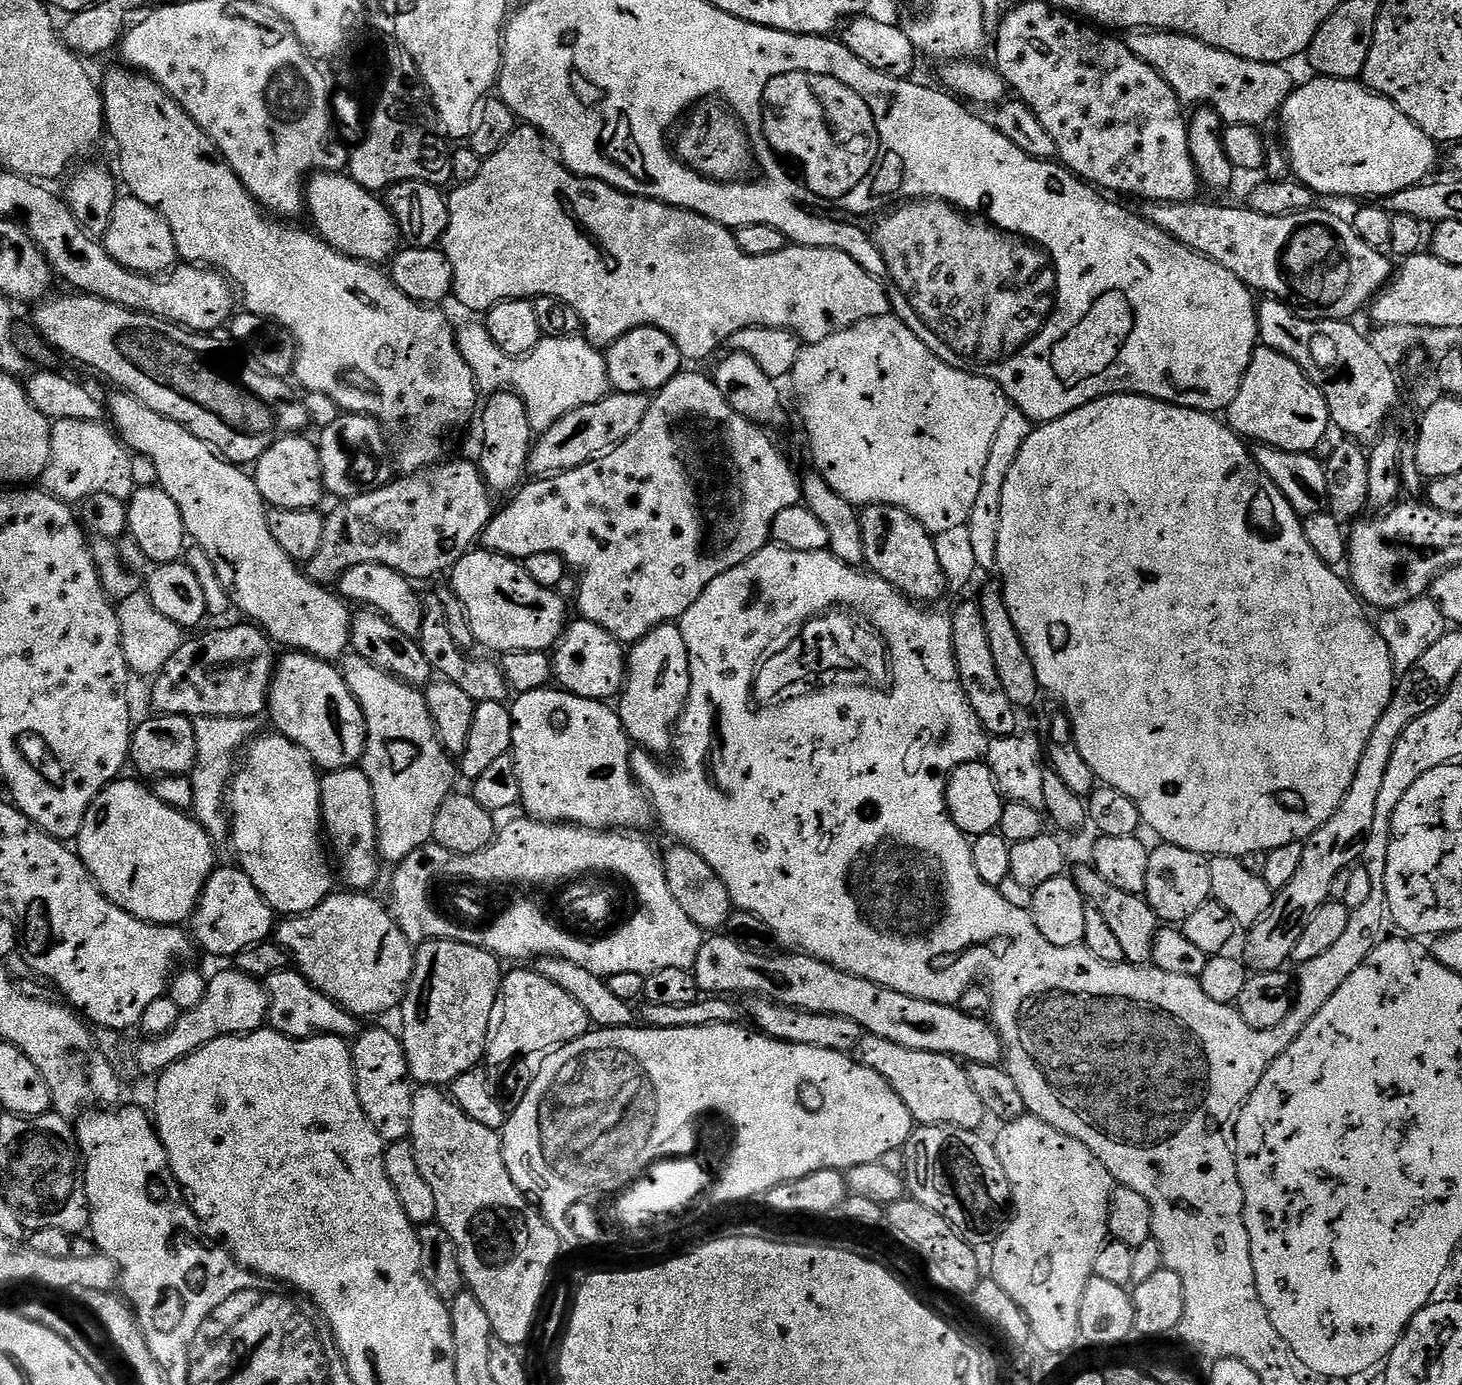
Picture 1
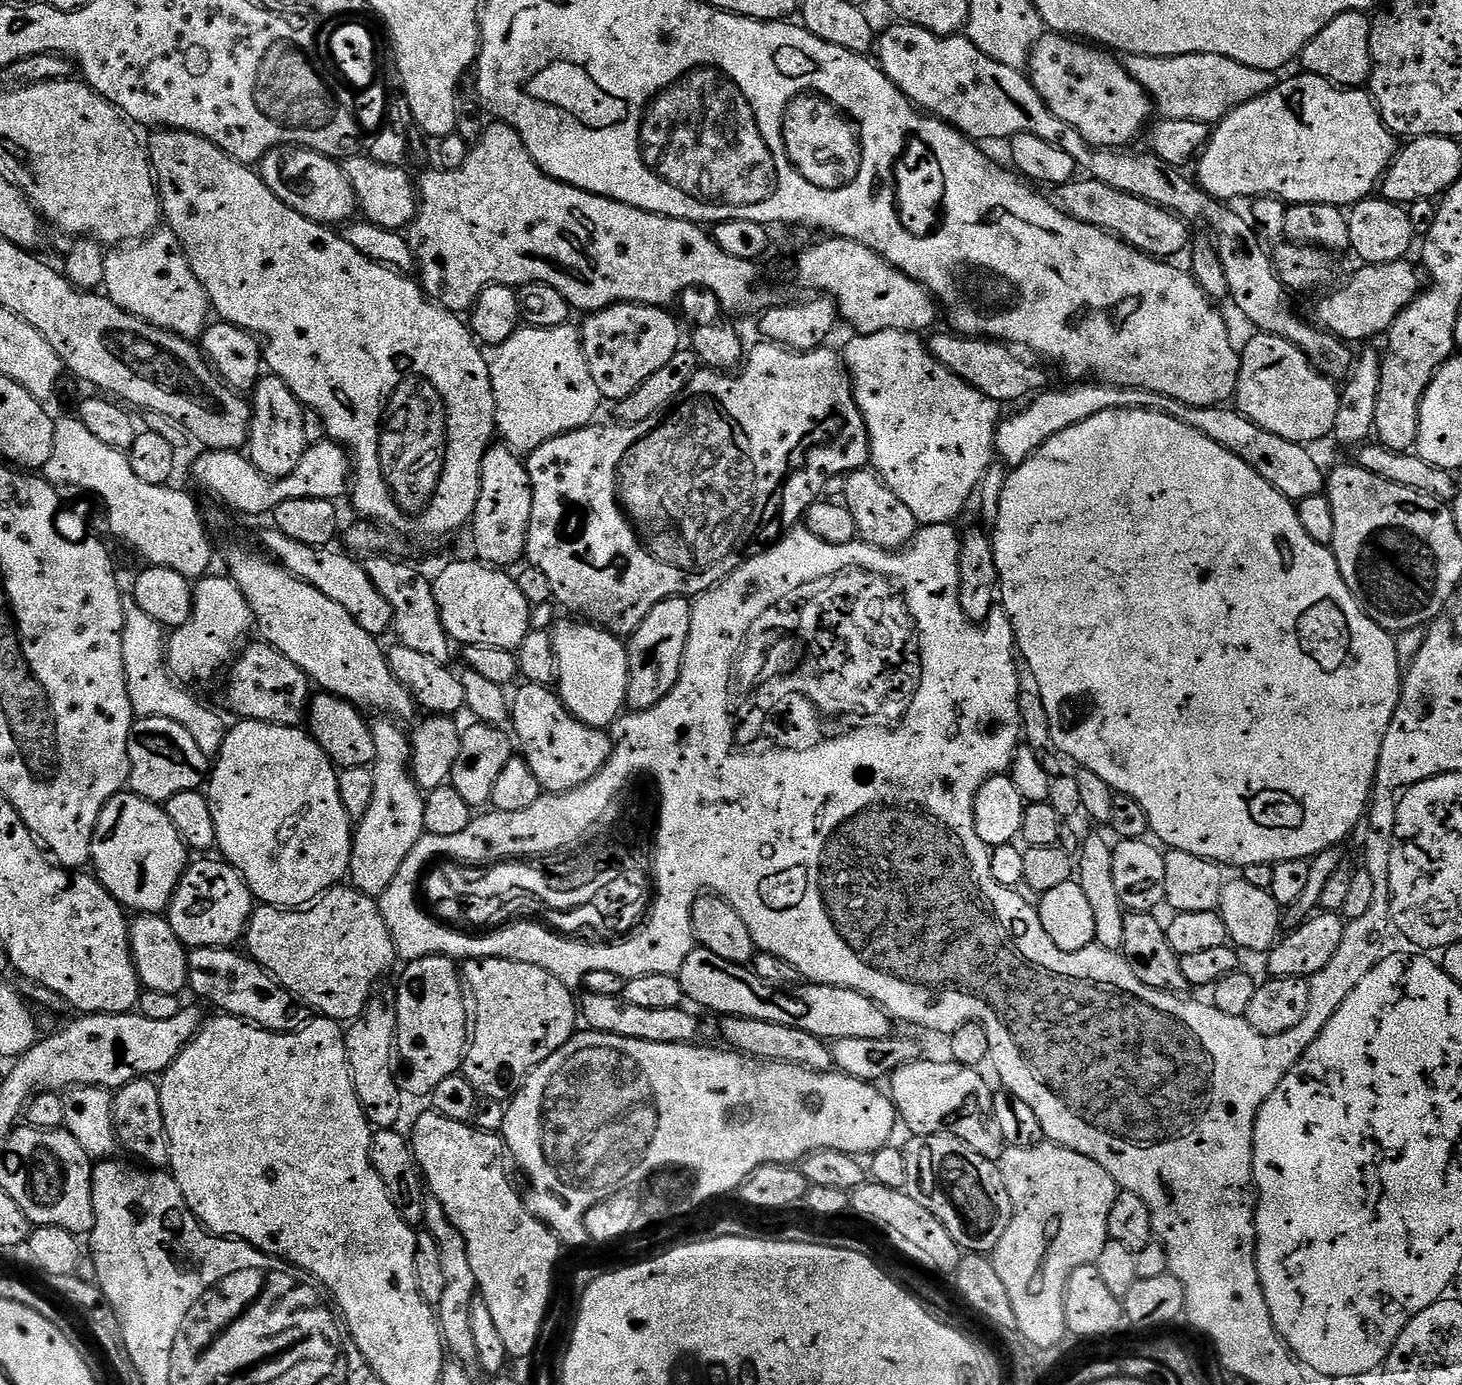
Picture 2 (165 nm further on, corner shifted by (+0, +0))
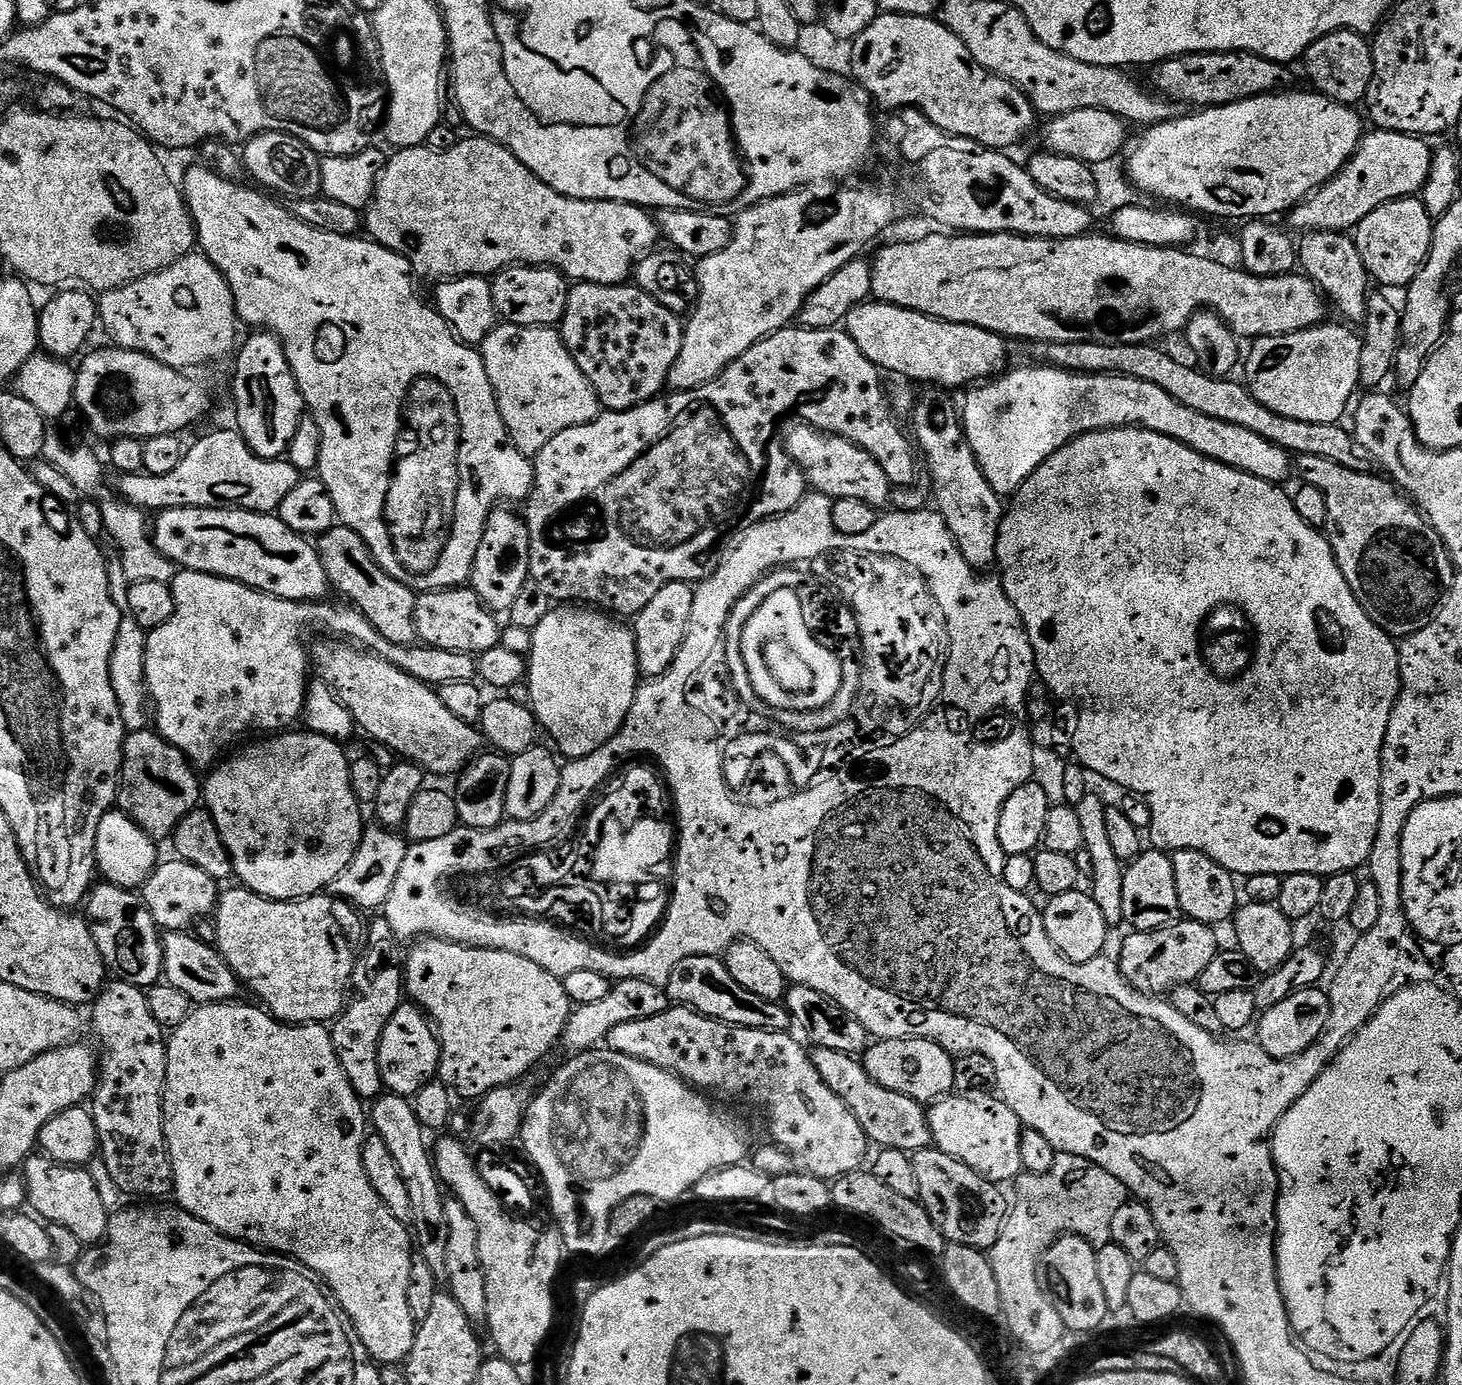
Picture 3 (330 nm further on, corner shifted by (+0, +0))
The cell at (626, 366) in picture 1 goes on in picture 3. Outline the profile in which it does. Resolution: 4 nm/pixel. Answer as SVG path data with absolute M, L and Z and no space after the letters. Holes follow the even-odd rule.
M576 282L569 287L566 314L558 325L558 331L562 339L564 339L564 345L570 350L574 362L578 362L578 370L582 370L582 374L586 374L590 386L594 386L596 397L600 399L601 405L609 412L625 412L631 408L636 408L640 404L646 404L648 401L656 399L657 396L665 391L668 375L678 358L678 350L682 350L684 326L685 321L681 317L674 315L670 310L666 310L666 306L662 306L662 302L654 302L654 298L650 298L650 294L646 294L641 288L635 287L631 283L625 282L614 286L602 286L601 284Z

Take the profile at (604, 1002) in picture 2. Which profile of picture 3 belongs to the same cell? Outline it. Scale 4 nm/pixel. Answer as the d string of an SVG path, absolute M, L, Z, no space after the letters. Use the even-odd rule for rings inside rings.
M669 1006L662 1014L654 1014L654 1018L642 1018L638 1022L622 1022L614 1026L606 1044L613 1052L630 1054L630 1058L638 1058L642 1062L650 1062L662 1070L673 1072L697 1090L721 1092L732 1100L741 1100L752 1108L761 1108L768 1119L768 1128L772 1131L771 1139L785 1148L803 1171L819 1180L831 1182L847 1172L857 1171L863 1165L860 1163L868 1148L870 1149L868 1135L862 1130L850 1106L846 1106L846 1102L838 1094L834 1094L834 1090L822 1080L822 1074L814 1070L809 1049L804 1049L788 1032L735 1028L732 1024L711 1020L690 1008Z

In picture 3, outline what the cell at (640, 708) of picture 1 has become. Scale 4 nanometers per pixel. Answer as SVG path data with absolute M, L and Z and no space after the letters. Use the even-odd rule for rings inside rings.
M679 580L664 584L649 604L634 617L636 634L636 657L640 667L640 675L644 678L661 676L670 670L682 642L686 638L686 630L690 626L690 610L694 606L695 587L691 583Z

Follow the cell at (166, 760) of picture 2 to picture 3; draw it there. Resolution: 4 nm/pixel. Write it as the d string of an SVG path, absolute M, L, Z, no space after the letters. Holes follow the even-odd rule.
M155 730L128 732L124 737L124 764L120 768L120 791L118 793L119 807L138 825L146 835L157 842L167 841L176 831L178 822L186 818L202 800L202 780L197 769L170 742L166 742Z

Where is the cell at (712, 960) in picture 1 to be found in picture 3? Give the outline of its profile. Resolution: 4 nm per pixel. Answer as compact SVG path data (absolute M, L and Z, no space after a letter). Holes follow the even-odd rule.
M691 956L682 958L670 974L666 985L669 1001L673 1005L700 1012L711 1020L721 1020L723 1024L732 1024L735 1028L761 1028L767 1032L788 1032L793 1027L792 1015L783 1003L766 998L758 998L751 990L743 986L726 970L723 959L714 956Z

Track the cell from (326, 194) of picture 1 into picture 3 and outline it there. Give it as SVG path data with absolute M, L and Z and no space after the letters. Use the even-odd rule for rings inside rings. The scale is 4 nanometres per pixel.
M262 132L242 148L243 167L257 180L255 183L277 197L288 196L289 201L321 195L320 162L321 157L314 149L285 132Z

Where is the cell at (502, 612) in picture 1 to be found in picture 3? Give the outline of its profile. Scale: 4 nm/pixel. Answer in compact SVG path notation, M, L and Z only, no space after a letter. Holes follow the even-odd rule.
M468 586L443 588L441 592L421 592L416 597L414 622L419 643L438 650L479 654L497 647L502 624L495 619L499 620Z

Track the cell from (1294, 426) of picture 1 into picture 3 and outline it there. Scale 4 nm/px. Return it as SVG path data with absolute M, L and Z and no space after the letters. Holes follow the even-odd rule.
M1325 322L1316 328L1298 330L1298 334L1261 336L1253 339L1252 353L1247 353L1246 387L1266 410L1282 414L1282 418L1298 418L1298 422L1343 421L1344 411L1353 403L1352 395L1361 387L1361 337L1343 323Z

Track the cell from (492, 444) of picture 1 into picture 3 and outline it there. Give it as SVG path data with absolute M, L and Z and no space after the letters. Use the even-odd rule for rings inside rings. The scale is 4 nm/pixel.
M497 506L488 515L488 521L482 534L482 542L478 542L478 554L474 554L474 566L472 567L472 578L470 587L478 594L478 598L486 607L492 609L493 613L506 614L514 606L522 586L530 579L530 534L525 517L516 512L511 512L511 507Z

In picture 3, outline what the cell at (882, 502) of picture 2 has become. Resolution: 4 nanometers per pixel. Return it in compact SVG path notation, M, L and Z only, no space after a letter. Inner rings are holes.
M807 422L795 426L797 428L786 436L786 447L792 461L806 470L806 479L815 491L831 496L833 500L858 498L858 502L866 502L877 510L883 509L883 504L891 501L894 485L870 453L846 438L822 432Z

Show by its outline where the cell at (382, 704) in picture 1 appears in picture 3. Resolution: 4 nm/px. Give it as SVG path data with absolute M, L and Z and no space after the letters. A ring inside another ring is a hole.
M383 826L375 827L365 827L364 837L360 840L350 866L346 866L342 874L338 874L331 887L331 891L339 899L347 900L360 910L383 909L386 898L390 898L390 890L394 890L394 878L398 878L398 870L402 870L402 858L406 858L410 847L409 841L399 831L389 830Z

